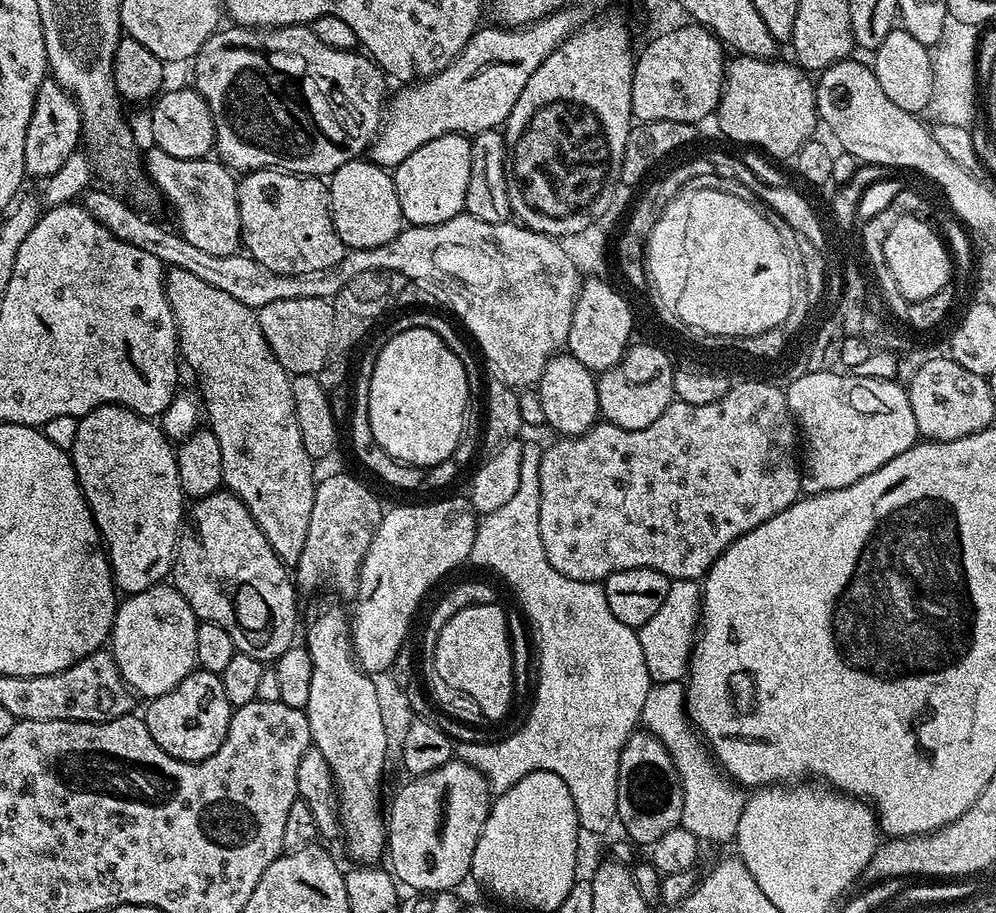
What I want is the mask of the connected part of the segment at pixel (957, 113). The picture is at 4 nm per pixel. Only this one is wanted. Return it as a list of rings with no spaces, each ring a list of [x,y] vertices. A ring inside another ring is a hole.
[[[948,16],[942,30],[942,38],[934,46],[932,69],[934,70],[933,93],[930,102],[925,108],[925,113],[933,123],[942,125],[971,127],[975,123],[978,109],[978,77],[975,73],[975,51],[979,43],[979,31],[973,24]]]

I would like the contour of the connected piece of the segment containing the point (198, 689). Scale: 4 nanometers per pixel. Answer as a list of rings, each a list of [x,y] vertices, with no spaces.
[[[197,670],[192,672],[174,690],[149,699],[148,709],[142,712],[144,725],[150,730],[150,738],[158,742],[166,754],[179,760],[195,762],[210,758],[226,738],[232,725],[233,706],[222,690],[219,675],[214,672]]]

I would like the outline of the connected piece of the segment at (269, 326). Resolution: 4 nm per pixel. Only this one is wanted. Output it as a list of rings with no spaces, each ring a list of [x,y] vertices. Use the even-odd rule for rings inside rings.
[[[282,298],[282,302],[262,306],[258,315],[262,334],[274,358],[278,358],[289,376],[316,376],[323,373],[329,363],[328,351],[332,348],[332,340],[337,339],[334,310],[329,301],[322,298]]]

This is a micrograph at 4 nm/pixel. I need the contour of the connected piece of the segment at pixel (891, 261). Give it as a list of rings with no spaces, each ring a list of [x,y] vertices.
[[[916,216],[900,218],[895,223],[894,228],[886,237],[885,244],[885,266],[887,275],[892,275],[895,291],[903,296],[905,301],[928,300],[931,295],[937,294],[943,288],[949,287],[952,270],[954,271],[954,260],[942,239],[941,233],[935,228],[932,229],[931,223],[927,219],[920,219]]]

